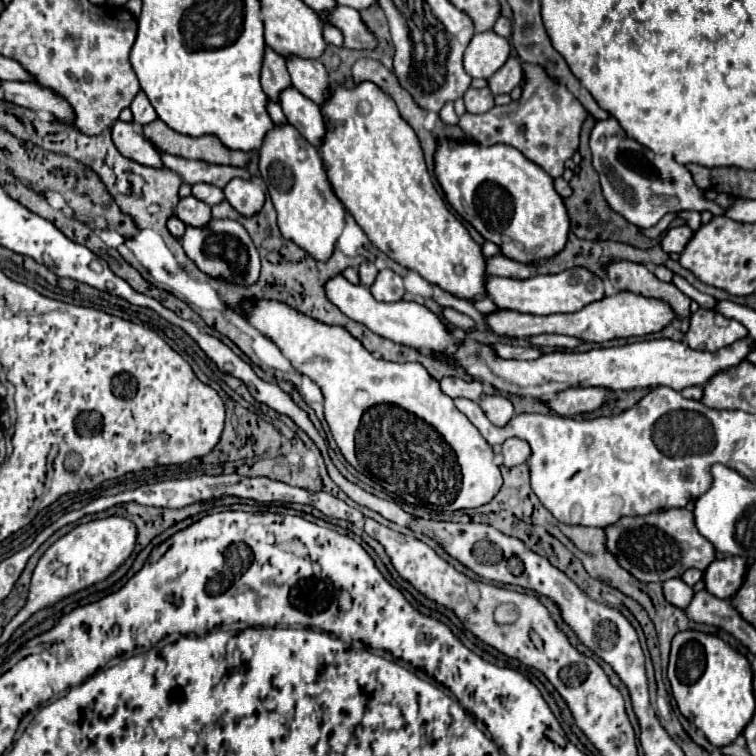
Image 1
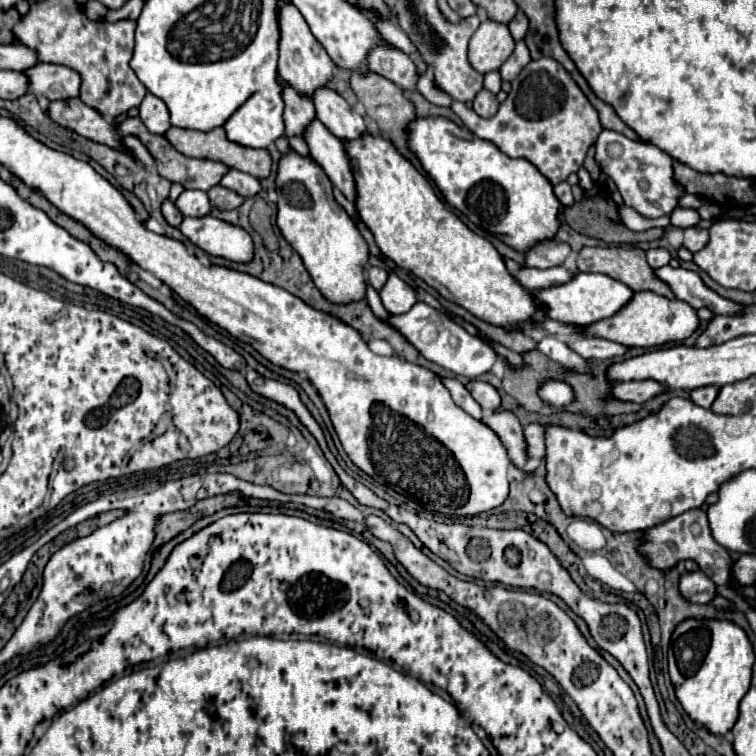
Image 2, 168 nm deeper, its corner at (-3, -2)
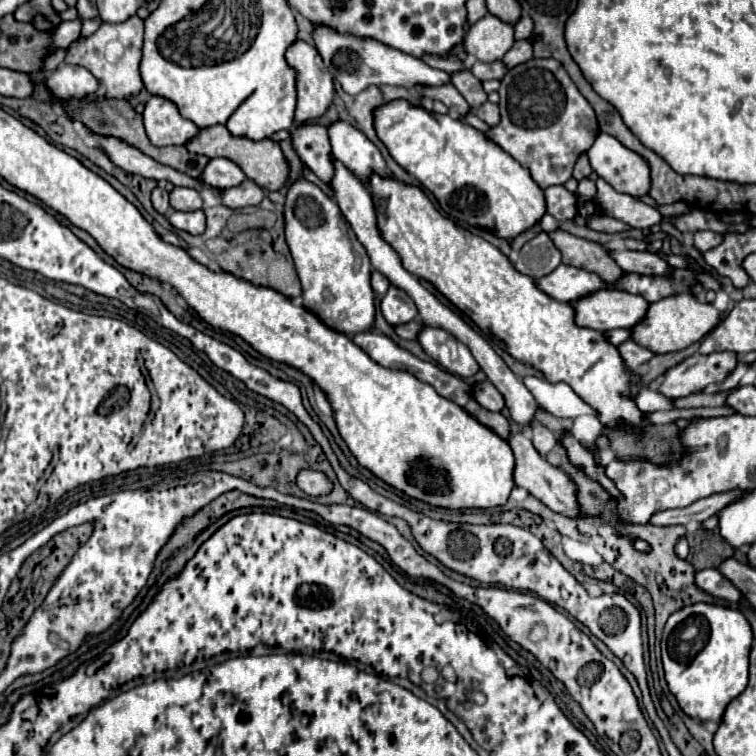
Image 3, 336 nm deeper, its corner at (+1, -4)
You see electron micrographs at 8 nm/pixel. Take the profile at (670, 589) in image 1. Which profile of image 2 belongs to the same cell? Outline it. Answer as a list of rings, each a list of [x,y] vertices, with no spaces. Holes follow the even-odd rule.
[[[701,571],[685,573],[679,579],[679,593],[693,603],[709,603],[715,597],[715,583]]]

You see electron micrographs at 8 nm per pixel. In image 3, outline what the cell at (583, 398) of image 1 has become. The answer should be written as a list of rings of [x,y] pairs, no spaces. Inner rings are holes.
[[[733,351],[687,357],[665,373],[667,377],[659,391],[671,399],[699,393],[711,383],[723,383],[735,371],[737,361],[737,353]]]

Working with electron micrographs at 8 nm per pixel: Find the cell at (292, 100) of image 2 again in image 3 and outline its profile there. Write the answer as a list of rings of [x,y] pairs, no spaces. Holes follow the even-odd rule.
[[[317,123],[301,125],[293,131],[293,145],[303,163],[327,185],[333,179],[333,155],[327,129]]]

